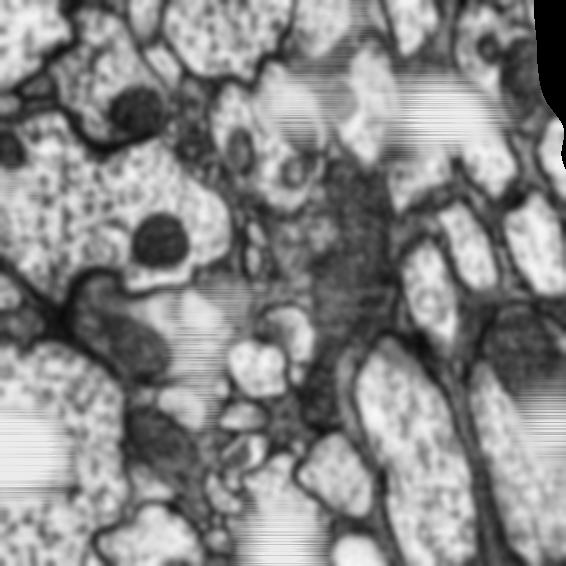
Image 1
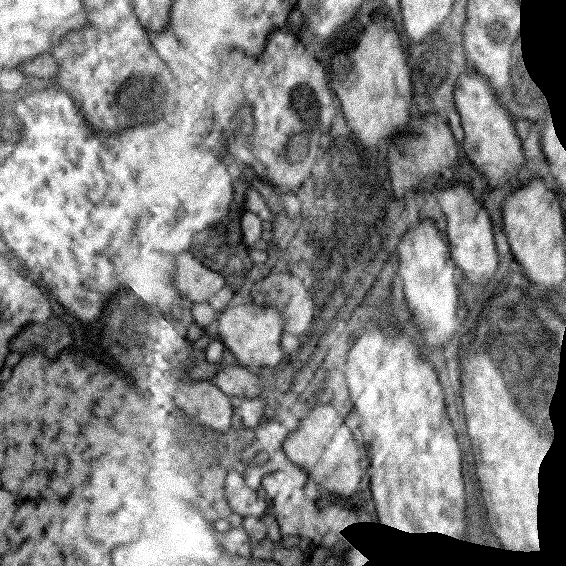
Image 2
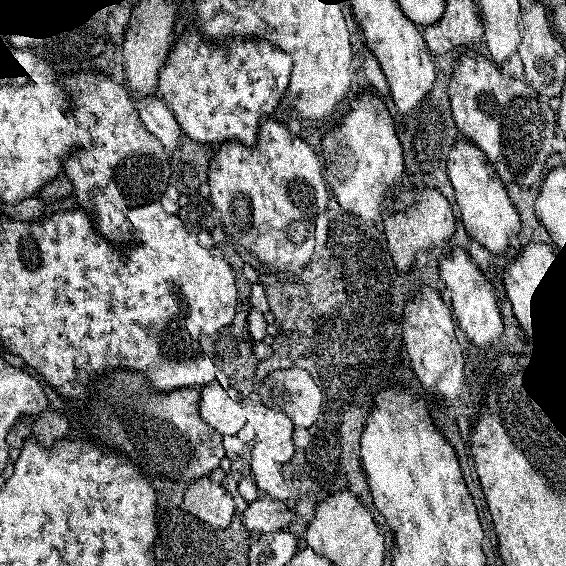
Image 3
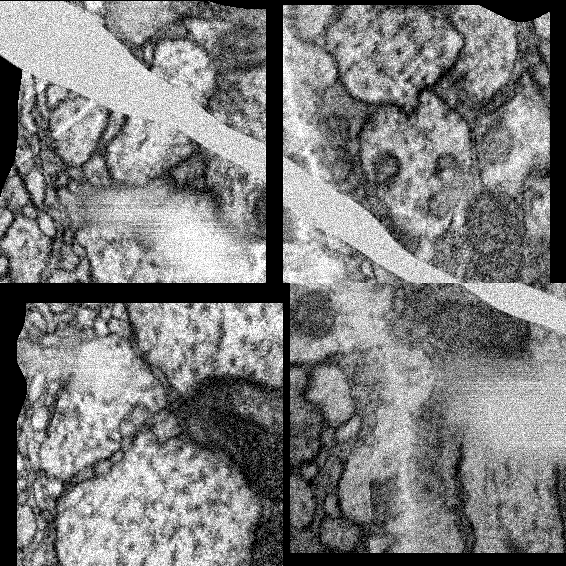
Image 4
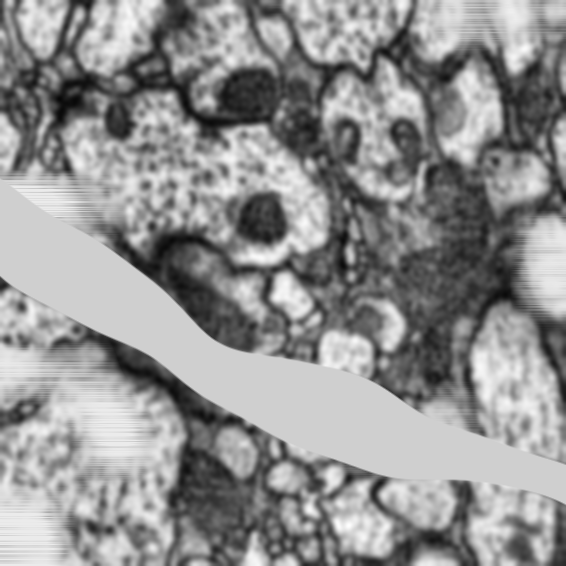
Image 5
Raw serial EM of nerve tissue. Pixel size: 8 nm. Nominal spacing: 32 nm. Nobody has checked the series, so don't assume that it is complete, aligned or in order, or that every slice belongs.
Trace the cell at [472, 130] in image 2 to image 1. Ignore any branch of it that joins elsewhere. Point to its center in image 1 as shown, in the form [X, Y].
[488, 161]

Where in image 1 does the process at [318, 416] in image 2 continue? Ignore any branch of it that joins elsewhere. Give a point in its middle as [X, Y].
[336, 472]

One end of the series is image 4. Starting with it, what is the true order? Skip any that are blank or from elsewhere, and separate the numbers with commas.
4, 5, 3, 1, 2

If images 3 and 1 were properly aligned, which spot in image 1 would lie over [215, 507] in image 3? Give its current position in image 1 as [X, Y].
[187, 407]

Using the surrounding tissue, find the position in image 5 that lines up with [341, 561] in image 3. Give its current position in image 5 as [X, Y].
[412, 521]

